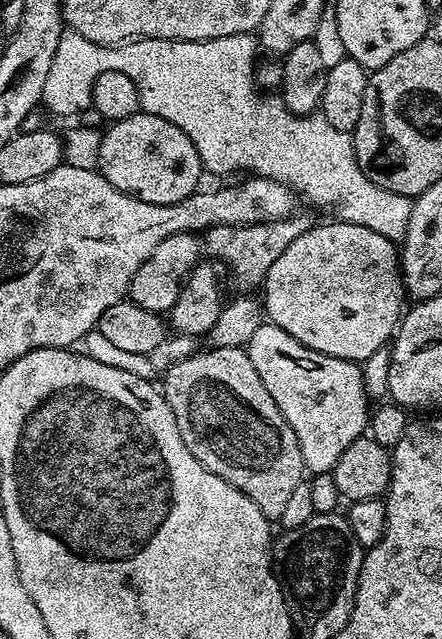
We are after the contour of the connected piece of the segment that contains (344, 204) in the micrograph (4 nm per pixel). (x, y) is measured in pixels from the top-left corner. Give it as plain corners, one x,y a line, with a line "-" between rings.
68,29
65,30
62,41
58,41
58,53
54,53
54,61
50,61
50,74
46,76
46,89
42,89
42,103
52,115
53,113
56,115
76,115
79,111
84,110
87,112
92,105
94,81
98,81
98,77
102,77
102,73
126,73
126,77
130,77
130,81
134,81
134,85
138,85
141,112
145,115
162,117
166,121
170,121
170,125
178,125
178,129
182,129
182,133
186,133
186,137
190,137
190,141
194,141
194,149
198,149
201,168
203,168
207,174
208,171
212,175
228,175
231,171
248,171
244,173
251,173
253,176
269,179
270,181
278,181
282,185
291,187
299,196
304,198
305,195
306,198
313,199
320,207
332,207
333,213
336,214
333,216
341,223
366,225
366,229
374,229
374,233
382,233
382,237
393,241
403,240
406,229
410,225
410,213
412,212
413,200
409,198
409,196
395,195
386,189
382,189
378,185
374,185
374,181
370,181
366,177
366,173
362,173
362,169
358,165
351,134
347,131
334,129
334,125
330,125
330,121
326,121
326,117
323,113
296,115
287,108
287,105
285,105
280,97
263,99
263,97
256,92
256,75
252,72
256,67
256,51
258,52
258,43
251,34
231,35
230,37
201,40
134,39
115,45
101,45
94,41
86,41
86,37
82,37
77,31

